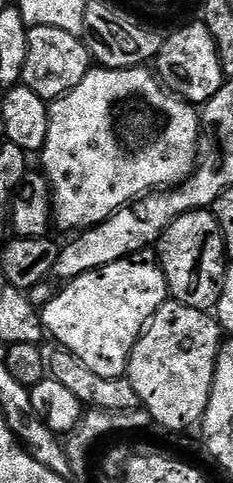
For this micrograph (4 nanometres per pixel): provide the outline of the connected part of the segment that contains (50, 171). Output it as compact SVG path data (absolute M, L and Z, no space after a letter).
M134 66L133 68L121 68L120 70L109 70L106 68L93 68L65 96L55 99L49 106L49 136L45 140L41 157L43 157L42 173L47 175L49 184L53 189L53 222L57 227L70 232L82 232L90 230L92 226L101 224L109 216L113 216L123 206L129 206L136 198L144 194L158 192L164 188L174 188L183 182L194 172L195 163L199 161L199 136L201 133L201 114L190 102L184 102L178 94L172 94L163 85L158 73L147 66Z

